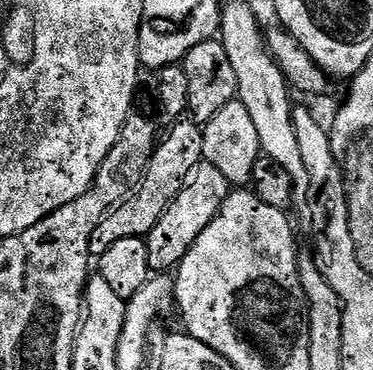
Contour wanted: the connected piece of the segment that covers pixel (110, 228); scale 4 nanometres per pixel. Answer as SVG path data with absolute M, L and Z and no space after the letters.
M184 116L170 127L167 139L160 141L151 153L147 171L143 174L143 182L138 190L120 206L108 210L105 217L97 224L91 233L91 253L98 256L105 252L105 248L113 248L117 240L143 238L155 227L157 220L169 208L171 201L181 192L183 181L189 176L189 168L193 164L204 161L203 135L200 123L194 122L189 116Z

